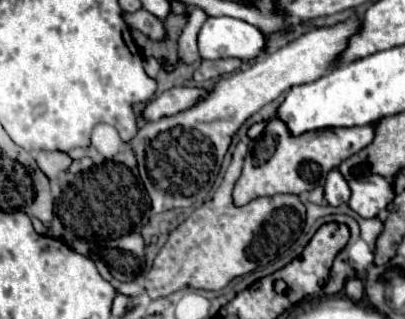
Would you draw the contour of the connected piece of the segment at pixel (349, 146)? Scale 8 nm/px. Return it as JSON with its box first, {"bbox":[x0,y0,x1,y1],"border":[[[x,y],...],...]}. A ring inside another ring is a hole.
{"bbox":[232,121,374,207],"border":[[[272,121],[258,139],[250,141],[250,151],[244,161],[242,175],[234,185],[232,199],[236,207],[244,207],[258,197],[272,197],[276,193],[300,195],[302,191],[312,191],[324,185],[328,171],[336,169],[344,159],[370,145],[372,139],[374,125],[308,131],[300,137],[292,137],[282,121]]]}

